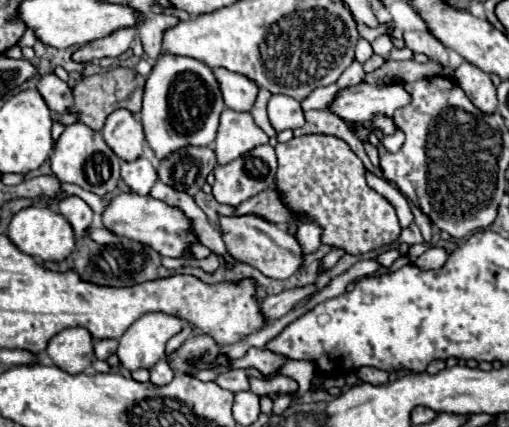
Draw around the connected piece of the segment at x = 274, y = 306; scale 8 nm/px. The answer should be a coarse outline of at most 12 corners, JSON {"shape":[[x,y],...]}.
{"shape":[[316,287],[270,295],[260,303],[266,323],[290,313]]}

